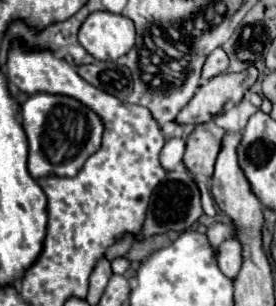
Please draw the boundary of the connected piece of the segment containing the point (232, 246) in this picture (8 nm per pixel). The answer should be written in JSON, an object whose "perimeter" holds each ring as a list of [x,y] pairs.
{"perimeter":[[[227,239],[217,247],[217,261],[219,261],[219,269],[227,275],[227,277],[235,277],[239,267],[241,267],[241,245],[235,239]]]}

